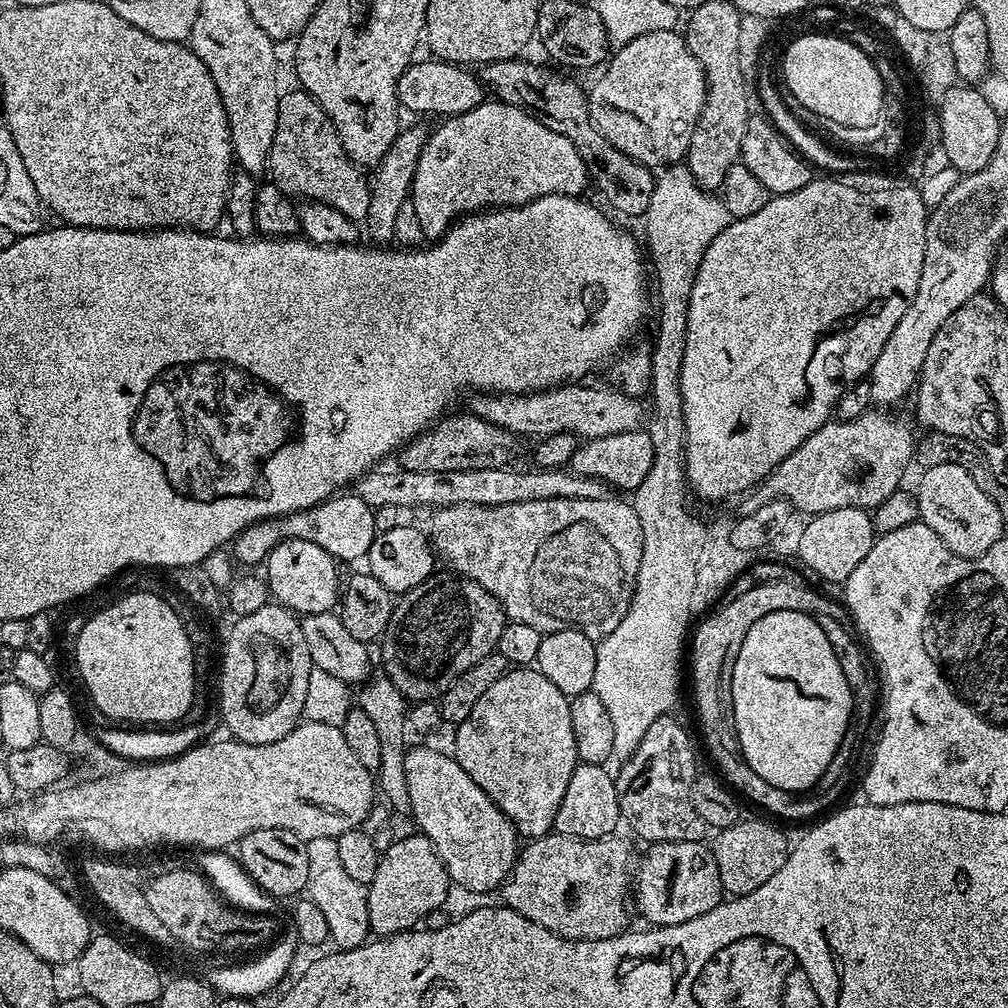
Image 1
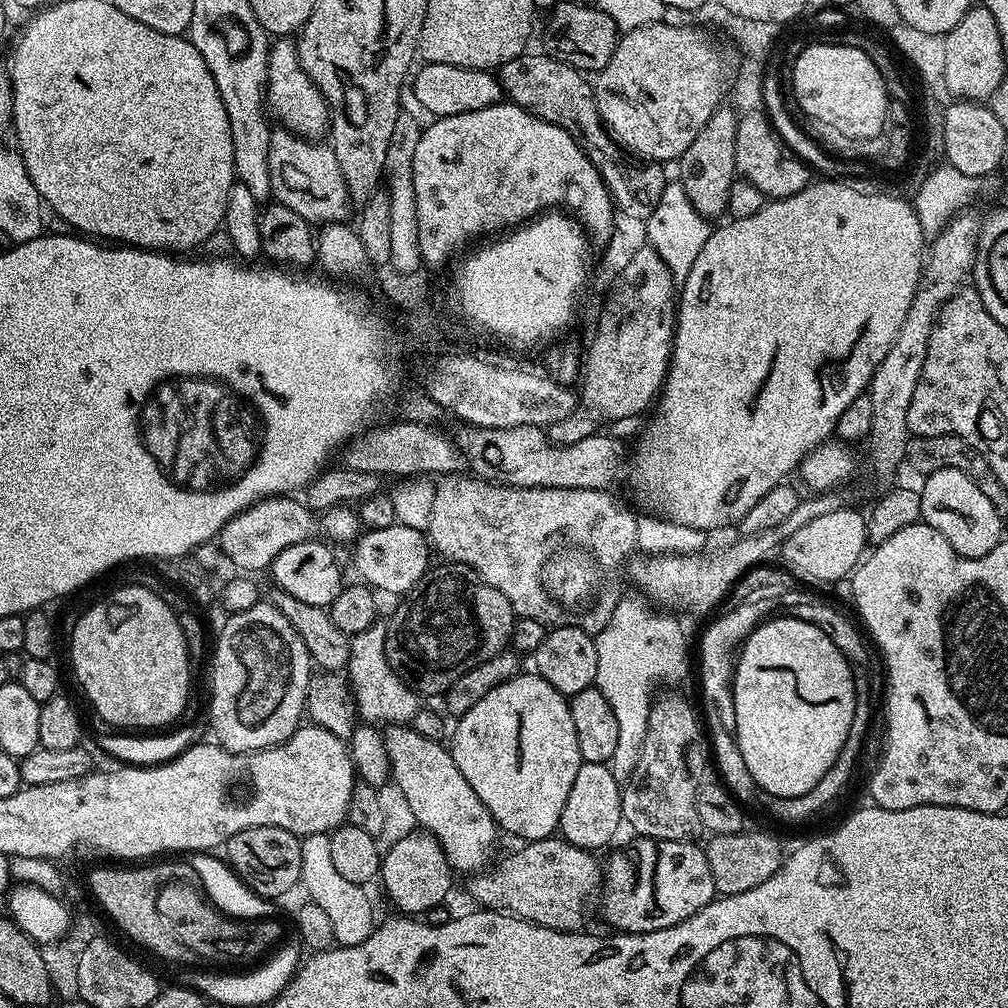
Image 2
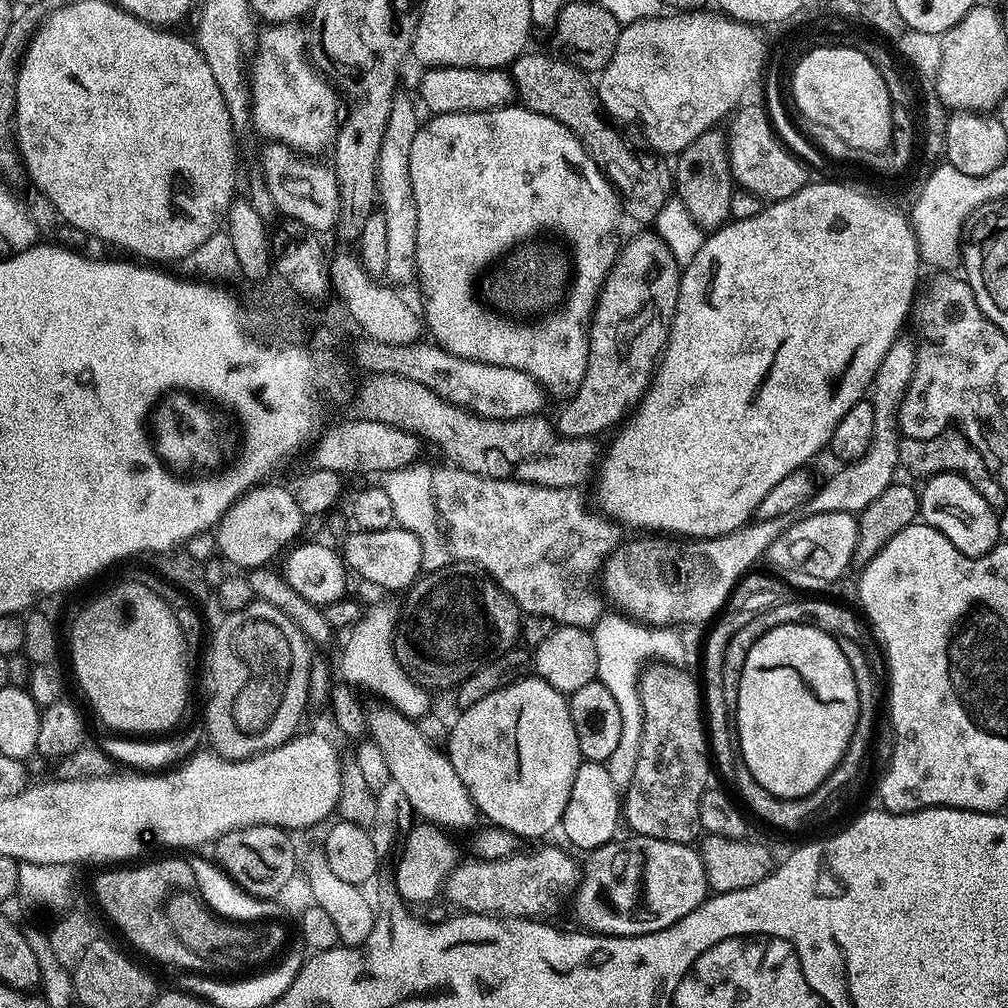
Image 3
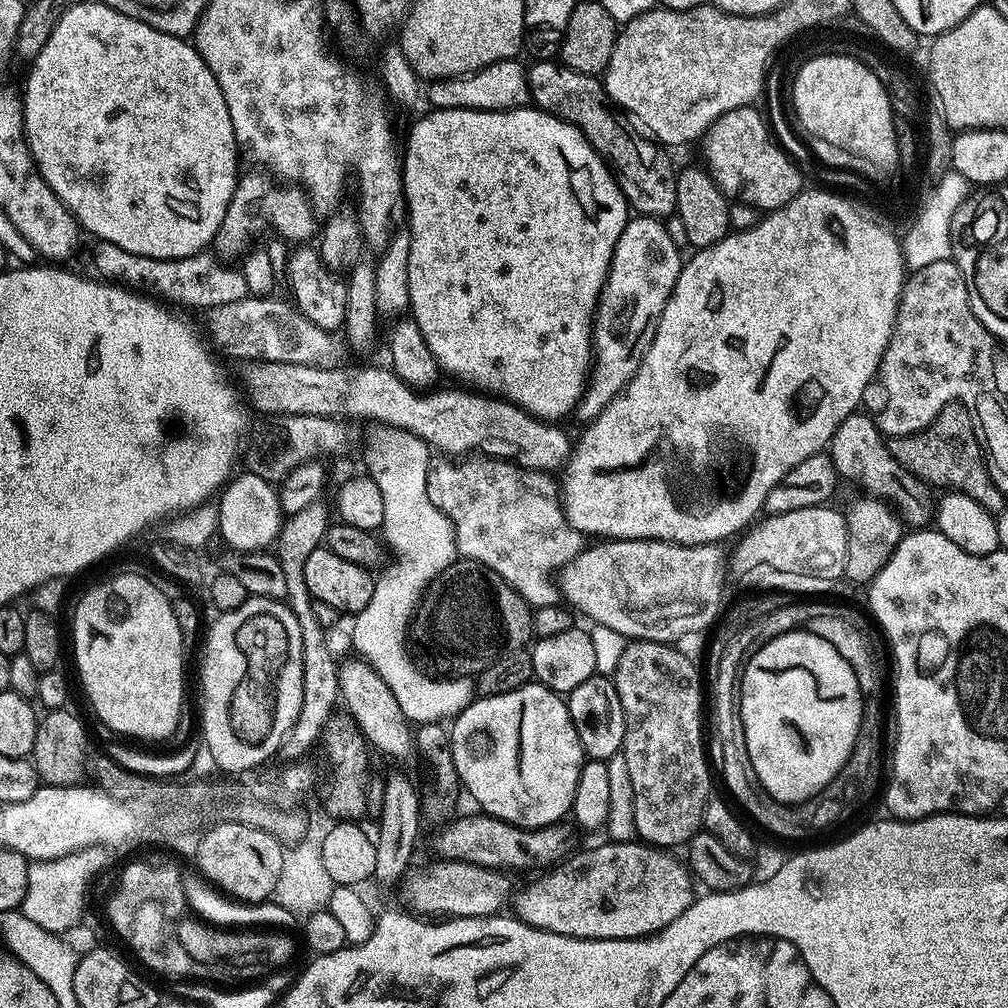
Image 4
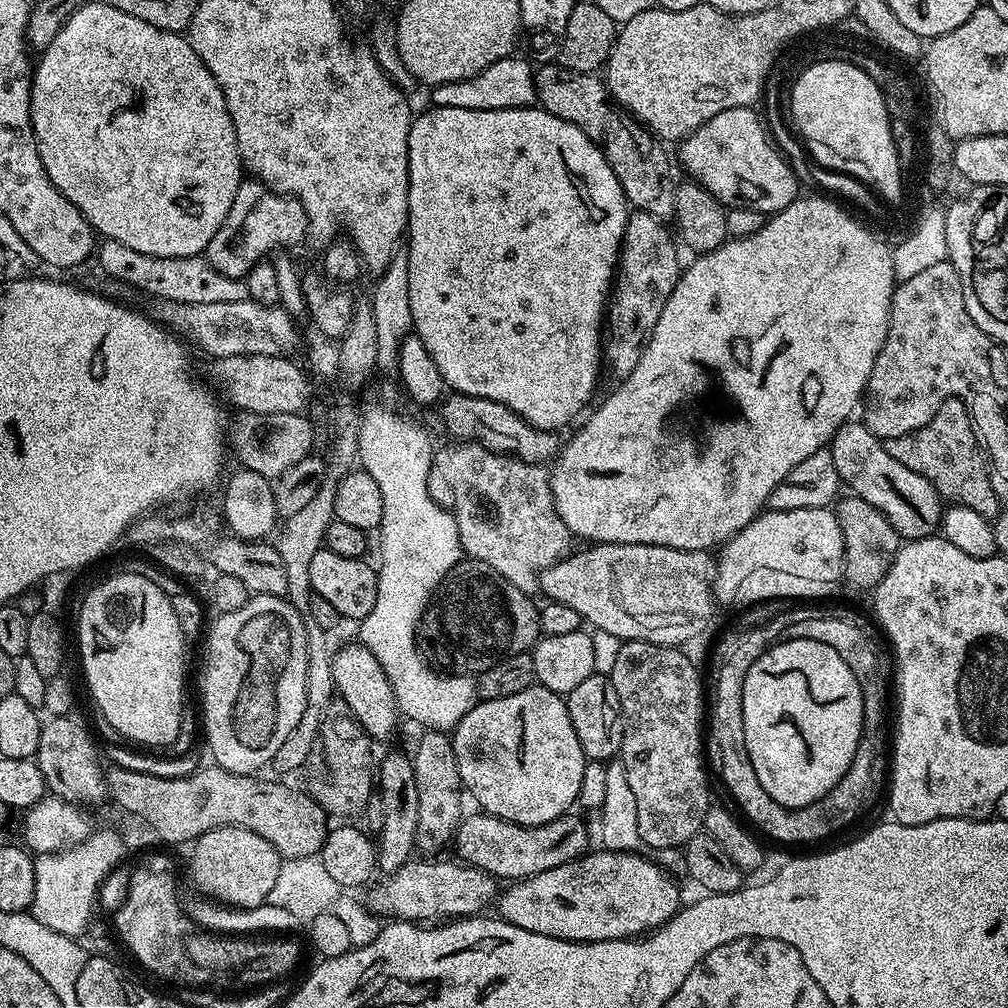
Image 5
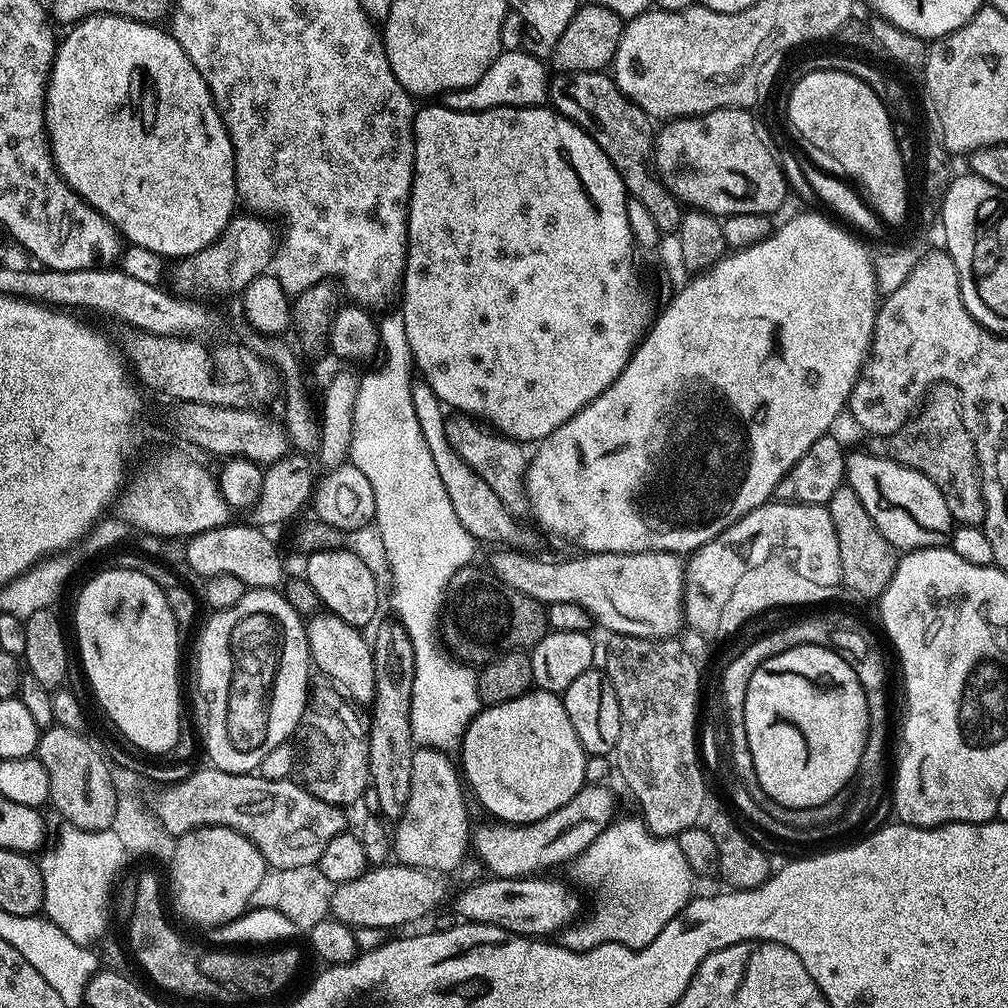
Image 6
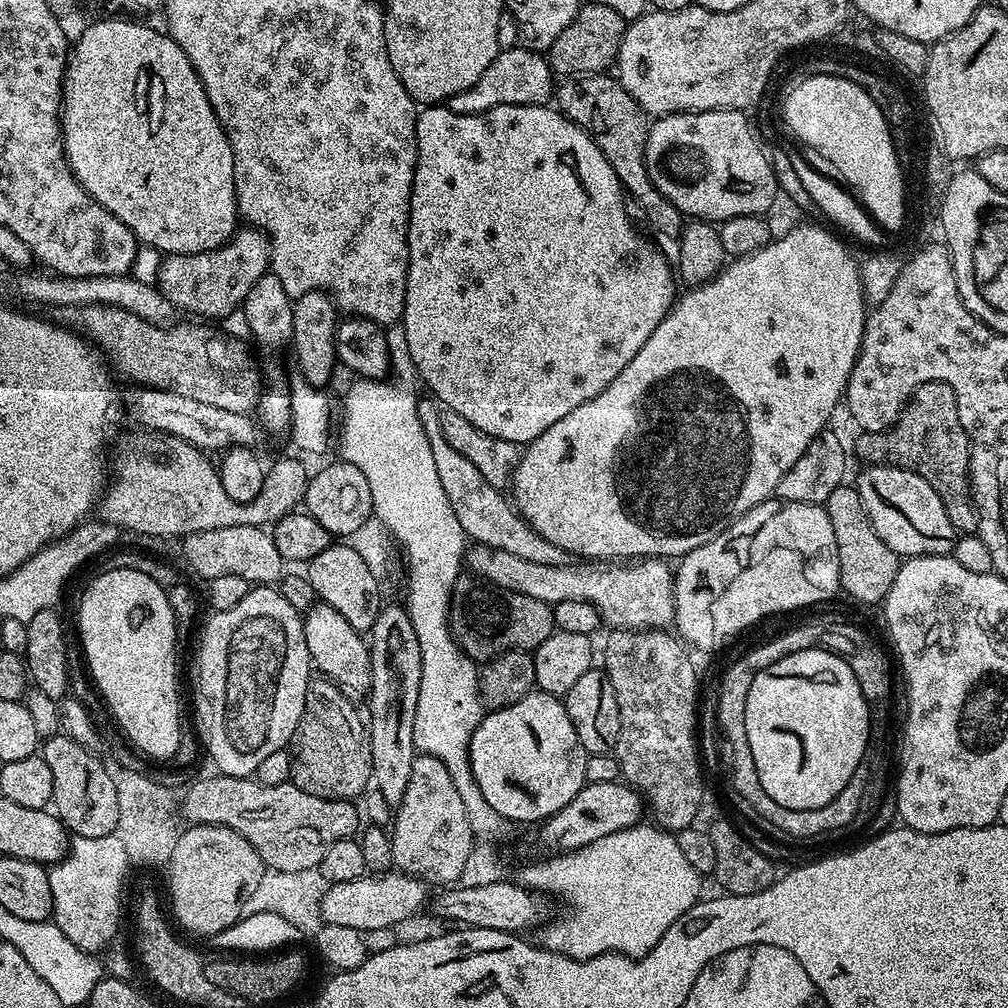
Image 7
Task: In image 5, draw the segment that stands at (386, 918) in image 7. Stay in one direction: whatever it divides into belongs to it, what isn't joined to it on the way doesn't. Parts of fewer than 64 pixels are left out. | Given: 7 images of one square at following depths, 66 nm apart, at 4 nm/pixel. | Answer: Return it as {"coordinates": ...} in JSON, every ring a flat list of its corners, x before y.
{"coordinates":[[420,860,417,864,406,863,396,872,385,875,384,884,378,885,372,896,373,902,376,903,375,911,385,917,388,915,388,918,409,922,440,922,445,918,472,918,483,913,480,911,491,900,493,903,497,899,497,877,481,868,455,863,447,864,446,861,440,860,437,864,427,864,426,861]]}

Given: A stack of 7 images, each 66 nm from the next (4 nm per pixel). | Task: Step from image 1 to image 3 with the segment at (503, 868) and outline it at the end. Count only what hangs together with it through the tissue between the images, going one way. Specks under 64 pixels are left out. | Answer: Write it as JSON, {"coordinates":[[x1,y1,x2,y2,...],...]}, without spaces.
{"coordinates":[[387,702,377,703,377,708,369,707,368,736,371,743,382,750,386,763,390,765,392,782,398,783,405,794,404,803,417,812,421,821,439,824,445,830,452,828,468,828,478,813,472,803,466,786,462,786,462,778,454,770,443,751,440,752,433,741,427,740,422,734,419,723,413,717,402,715,398,709]]}

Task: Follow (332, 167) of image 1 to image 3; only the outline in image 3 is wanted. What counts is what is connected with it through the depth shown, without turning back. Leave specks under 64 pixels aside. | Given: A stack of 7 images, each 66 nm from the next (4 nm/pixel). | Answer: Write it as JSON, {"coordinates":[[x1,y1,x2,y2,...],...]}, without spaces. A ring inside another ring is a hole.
{"coordinates":[[268,142,264,148,264,172,266,183,276,200,276,206,281,213,293,220,300,221,305,229,313,233,331,233,336,226,336,219,340,213,340,195,338,194,338,182,336,174,327,163,304,164,299,168,301,157,293,152,285,144],[296,175,302,175,297,178],[284,176,284,180,283,180],[313,228,313,229,312,229]]}

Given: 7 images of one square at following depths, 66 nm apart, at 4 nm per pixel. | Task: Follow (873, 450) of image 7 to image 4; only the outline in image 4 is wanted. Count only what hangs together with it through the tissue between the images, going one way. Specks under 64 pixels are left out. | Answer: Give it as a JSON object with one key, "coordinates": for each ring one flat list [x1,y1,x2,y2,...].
{"coordinates":[[955,402,945,405,928,428,912,436,891,437,887,446,893,458,923,484,966,494,993,514,1006,507,1002,490,992,483,992,475,988,473,984,449,976,438,974,417,962,405]]}

